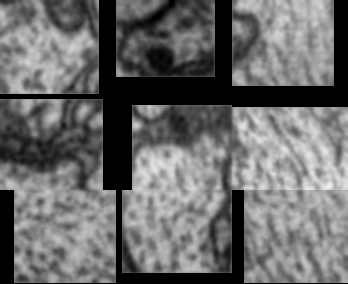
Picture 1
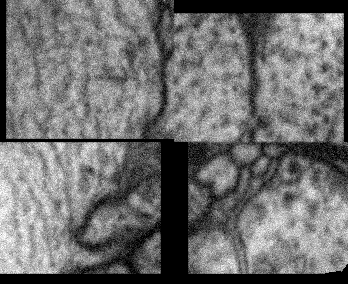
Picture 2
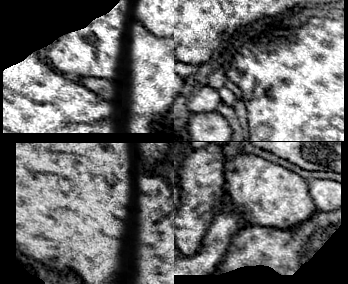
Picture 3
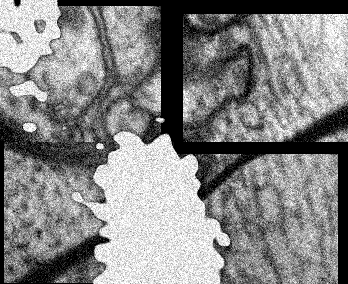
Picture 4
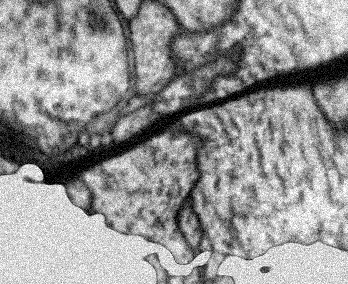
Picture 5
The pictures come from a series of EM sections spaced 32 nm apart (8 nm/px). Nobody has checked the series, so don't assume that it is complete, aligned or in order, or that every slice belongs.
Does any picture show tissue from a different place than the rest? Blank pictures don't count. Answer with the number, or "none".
none

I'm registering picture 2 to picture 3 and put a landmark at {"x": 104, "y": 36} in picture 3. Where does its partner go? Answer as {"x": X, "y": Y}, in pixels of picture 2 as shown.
{"x": 203, "y": 27}

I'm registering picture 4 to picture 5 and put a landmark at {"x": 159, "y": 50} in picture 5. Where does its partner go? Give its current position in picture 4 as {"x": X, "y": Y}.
{"x": 137, "y": 36}

